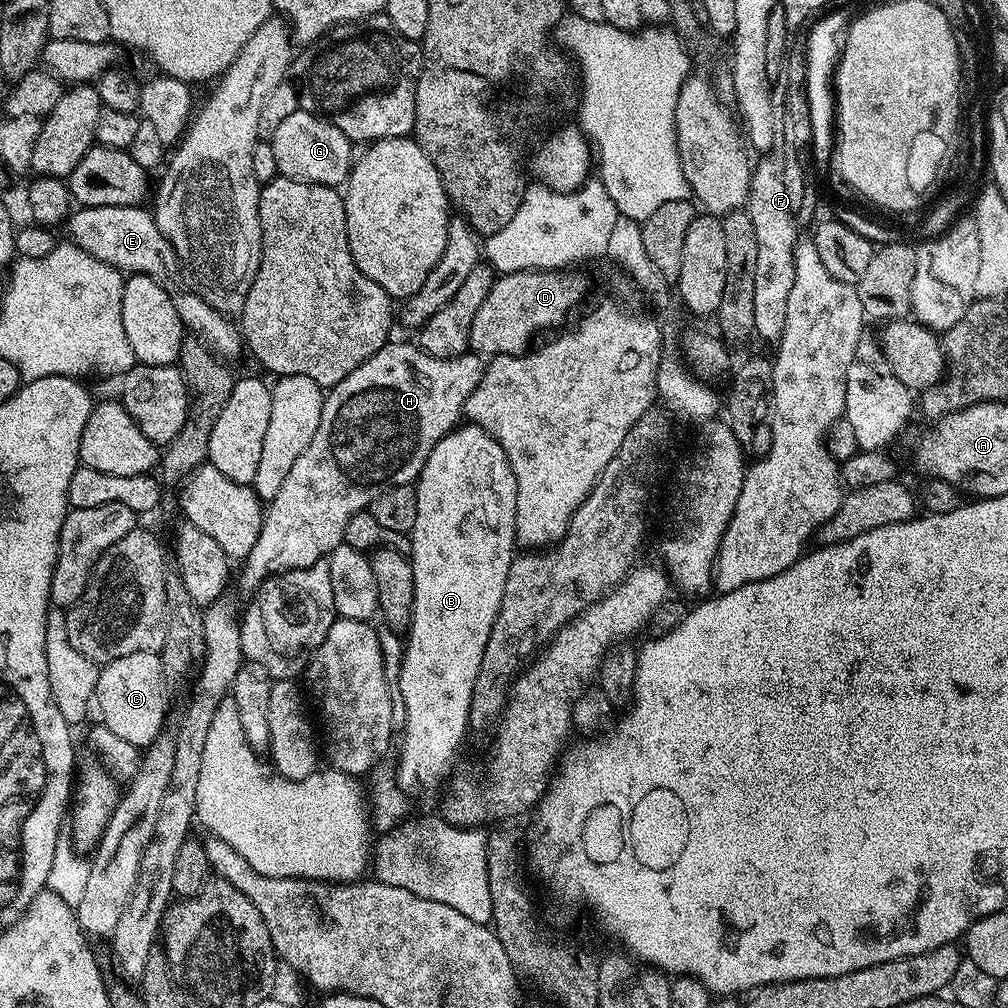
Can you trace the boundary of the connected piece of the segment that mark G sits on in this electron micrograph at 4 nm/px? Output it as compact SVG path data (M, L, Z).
M301 110L290 114L290 118L285 118L278 130L274 130L270 143L274 150L274 162L278 162L279 175L298 182L336 188L347 181L354 163L353 141L342 134L342 130L338 130L331 120L315 116L312 112Z

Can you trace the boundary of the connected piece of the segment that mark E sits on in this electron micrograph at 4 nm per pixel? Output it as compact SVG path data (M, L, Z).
M144 206L77 207L66 221L67 239L86 250L86 254L98 258L98 262L106 262L120 272L154 278L154 282L158 282L158 286L170 294L174 310L178 310L178 318L182 318L185 329L195 339L201 340L215 356L225 362L233 362L239 358L240 351L243 353L246 348L239 327L233 321L231 324L228 321L231 319L225 313L214 310L199 291L191 287L188 289L183 284L185 273L174 246L170 246L166 234L158 230L155 215L146 209Z

